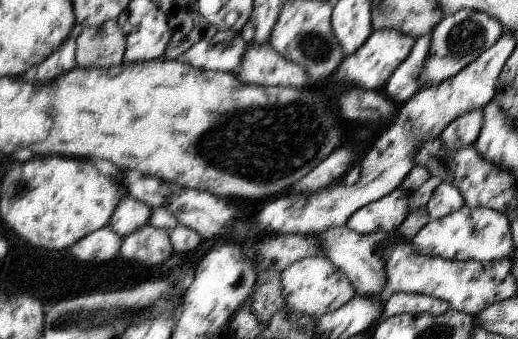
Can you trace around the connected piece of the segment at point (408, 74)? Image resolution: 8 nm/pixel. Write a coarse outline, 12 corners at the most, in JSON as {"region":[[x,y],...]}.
{"region":[[431,34],[416,39],[406,60],[390,76],[383,93],[396,104],[419,88],[418,75]]}

